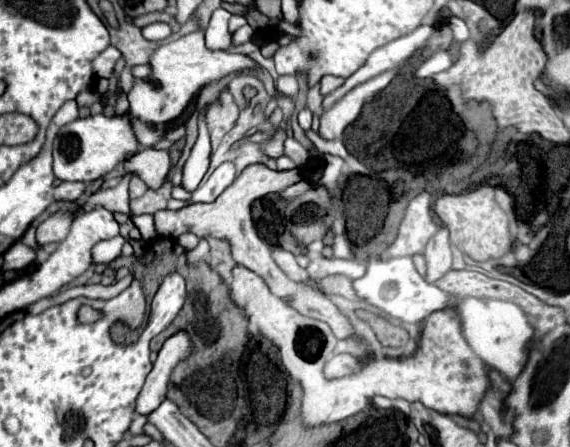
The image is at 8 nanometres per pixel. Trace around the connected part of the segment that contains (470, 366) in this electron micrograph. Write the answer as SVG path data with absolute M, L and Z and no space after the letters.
M455 308L437 310L429 316L429 322L423 326L423 332L421 332L419 346L411 356L405 356L405 358L373 358L371 362L365 362L361 366L361 370L353 372L347 378L337 378L337 380L321 378L321 382L319 380L317 382L315 380L305 380L305 382L307 384L303 384L301 418L303 418L303 424L309 426L309 428L343 422L349 416L355 416L355 414L363 412L369 406L367 402L371 402L373 396L403 398L407 402L421 402L425 408L435 410L439 414L447 414L447 416L461 414L461 416L473 420L477 410L479 410L481 400L491 390L491 382L487 378L487 364L467 346L467 340L463 338L459 312Z

